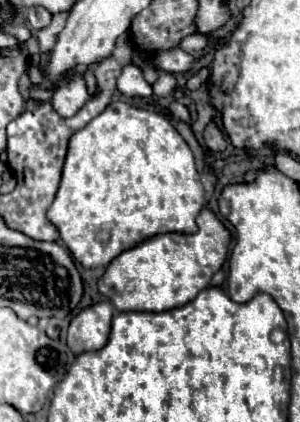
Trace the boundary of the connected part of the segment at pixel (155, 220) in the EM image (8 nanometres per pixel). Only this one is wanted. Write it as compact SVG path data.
M110 102L110 106L96 116L90 124L86 124L82 130L78 130L72 138L70 138L70 146L68 146L68 156L66 156L66 164L64 164L64 172L62 172L62 184L56 192L56 200L52 202L52 206L48 208L48 220L60 230L60 238L64 242L64 246L70 250L70 254L84 266L84 268L106 268L118 254L138 246L140 242L158 236L158 234L166 234L166 232L178 232L178 234L194 234L198 230L196 226L196 216L204 206L204 188L194 164L194 156L192 150L188 148L188 144L182 140L182 136L176 132L176 128L158 112L152 110L142 110L142 108L134 108L126 102Z

